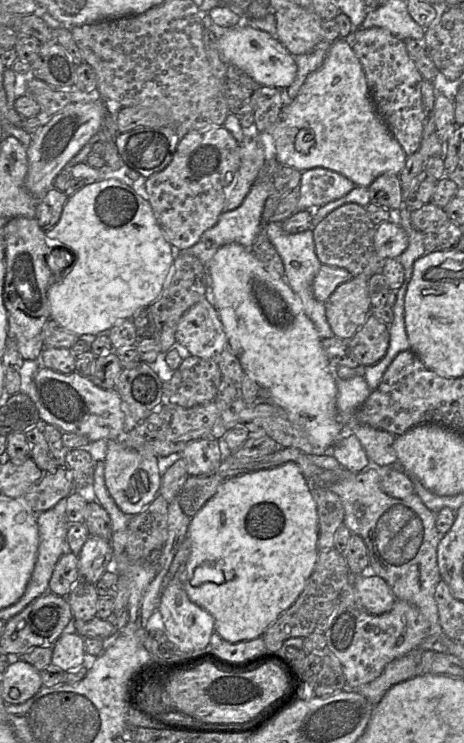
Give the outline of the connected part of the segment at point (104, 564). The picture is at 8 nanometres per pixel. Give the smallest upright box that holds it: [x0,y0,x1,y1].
[78,535,112,585]

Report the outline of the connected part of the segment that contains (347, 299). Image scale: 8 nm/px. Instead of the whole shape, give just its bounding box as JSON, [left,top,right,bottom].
[325,274,371,340]

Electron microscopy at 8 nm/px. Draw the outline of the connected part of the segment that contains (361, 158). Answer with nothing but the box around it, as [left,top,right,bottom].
[271,38,408,188]

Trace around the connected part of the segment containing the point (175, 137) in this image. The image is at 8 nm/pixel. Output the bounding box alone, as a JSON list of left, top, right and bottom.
[115,127,180,179]

